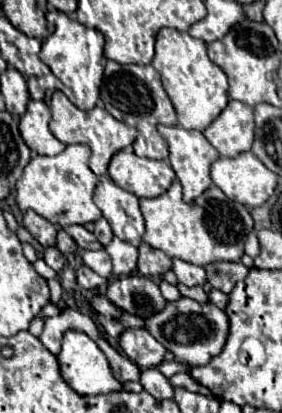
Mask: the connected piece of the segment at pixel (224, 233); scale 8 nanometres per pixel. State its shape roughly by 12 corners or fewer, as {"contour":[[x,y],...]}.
{"contour":[[211,185],[141,199],[143,241],[201,267],[239,261],[253,219]]}

